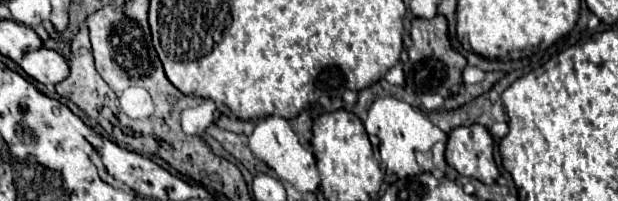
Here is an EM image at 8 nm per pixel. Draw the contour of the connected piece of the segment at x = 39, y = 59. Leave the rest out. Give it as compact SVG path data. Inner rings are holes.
M46 47L26 53L20 61L20 67L28 77L36 79L42 85L58 85L70 75L66 59L60 53Z

